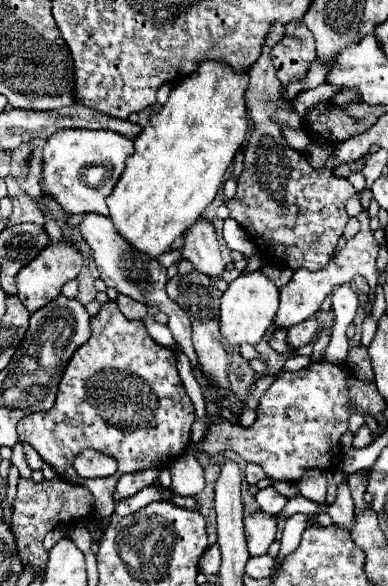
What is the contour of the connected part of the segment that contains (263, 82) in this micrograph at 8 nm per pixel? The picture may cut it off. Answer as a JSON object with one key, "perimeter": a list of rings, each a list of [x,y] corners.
{"perimeter":[[[276,24],[262,48],[262,56],[248,70],[250,84],[246,90],[246,106],[252,116],[254,130],[244,148],[244,170],[238,178],[236,196],[224,206],[252,238],[260,256],[268,262],[288,266],[292,270],[322,270],[330,264],[338,238],[344,232],[350,216],[346,214],[346,200],[356,194],[346,178],[334,176],[328,168],[312,168],[302,152],[288,146],[284,126],[302,128],[304,120],[282,96],[282,84],[276,78],[268,52],[284,36],[284,26]]]}

